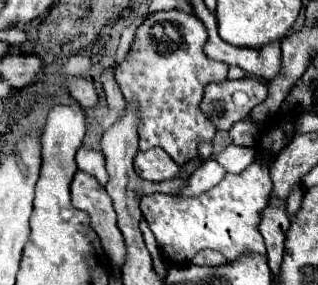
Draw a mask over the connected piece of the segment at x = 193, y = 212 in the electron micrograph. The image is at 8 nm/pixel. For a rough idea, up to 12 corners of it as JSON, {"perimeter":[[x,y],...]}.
{"perimeter":[[252,163],[204,195],[140,201],[170,265],[198,251],[266,255],[258,231],[268,167]]}

